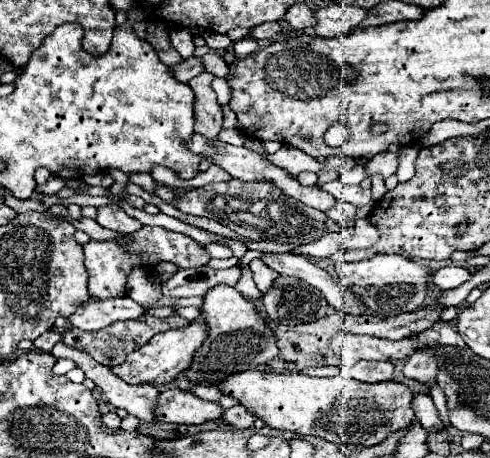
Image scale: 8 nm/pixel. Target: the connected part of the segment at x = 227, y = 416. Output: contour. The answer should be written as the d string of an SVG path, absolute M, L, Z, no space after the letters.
M233 405L231 409L225 409L223 419L235 429L247 429L255 423L255 417L251 417L251 413L247 413L247 409L243 409L241 405Z

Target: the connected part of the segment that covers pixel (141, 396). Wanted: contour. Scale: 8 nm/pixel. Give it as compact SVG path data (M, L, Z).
M57 341L51 353L57 359L73 359L75 365L85 371L85 377L91 379L103 391L103 395L113 407L121 407L129 415L135 415L145 423L155 423L151 407L155 405L155 399L159 397L157 387L123 383L123 379L119 379L117 375L111 375L109 367L95 363L95 359L91 359L87 353L75 347L69 347L63 341Z

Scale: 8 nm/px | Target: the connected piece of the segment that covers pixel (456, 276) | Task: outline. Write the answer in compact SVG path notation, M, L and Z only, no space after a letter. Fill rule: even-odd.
M447 263L443 269L439 269L439 271L435 271L433 275L431 275L431 283L437 287L437 289L455 289L455 287L459 287L461 283L465 283L467 279L469 279L469 271L467 269L463 269L463 267L457 267L457 265L451 265L451 263Z

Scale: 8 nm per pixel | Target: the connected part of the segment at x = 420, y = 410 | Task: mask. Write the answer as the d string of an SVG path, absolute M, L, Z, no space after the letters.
M423 393L415 395L413 397L413 411L419 417L425 431L441 431L445 427L443 421L439 419L439 411L435 409L429 395L423 395Z

